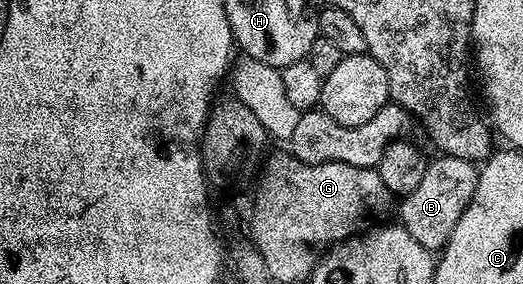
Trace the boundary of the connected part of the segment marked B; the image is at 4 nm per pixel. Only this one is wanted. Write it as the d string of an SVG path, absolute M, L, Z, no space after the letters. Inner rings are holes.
M439 154L437 158L427 162L420 186L401 200L401 226L406 227L408 233L412 233L412 237L416 237L416 241L420 241L420 245L431 253L441 252L452 237L456 223L472 201L472 193L476 193L479 173L479 168L466 159L444 154Z

